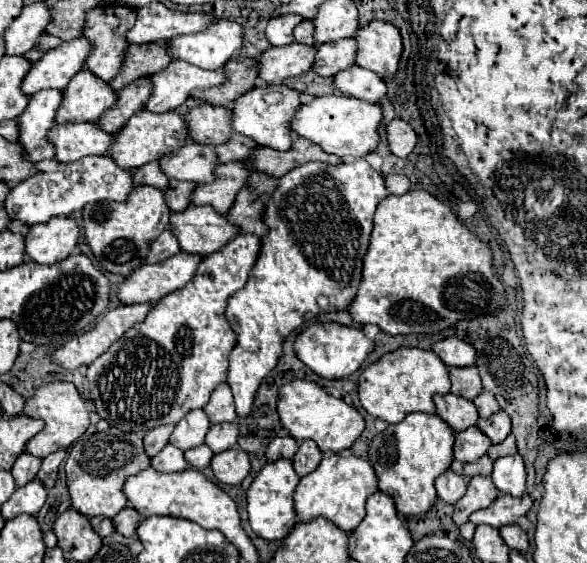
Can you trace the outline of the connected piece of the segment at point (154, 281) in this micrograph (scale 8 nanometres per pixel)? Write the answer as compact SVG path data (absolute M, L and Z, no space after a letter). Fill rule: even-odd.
M174 254L158 264L144 264L136 268L116 290L120 304L158 302L162 296L186 286L198 268L202 256Z

